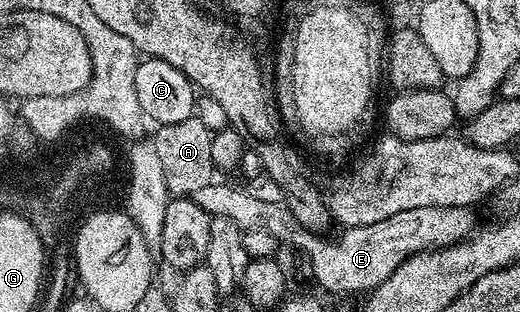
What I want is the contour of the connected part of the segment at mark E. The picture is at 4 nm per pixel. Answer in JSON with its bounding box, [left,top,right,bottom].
[192,181,476,293]

